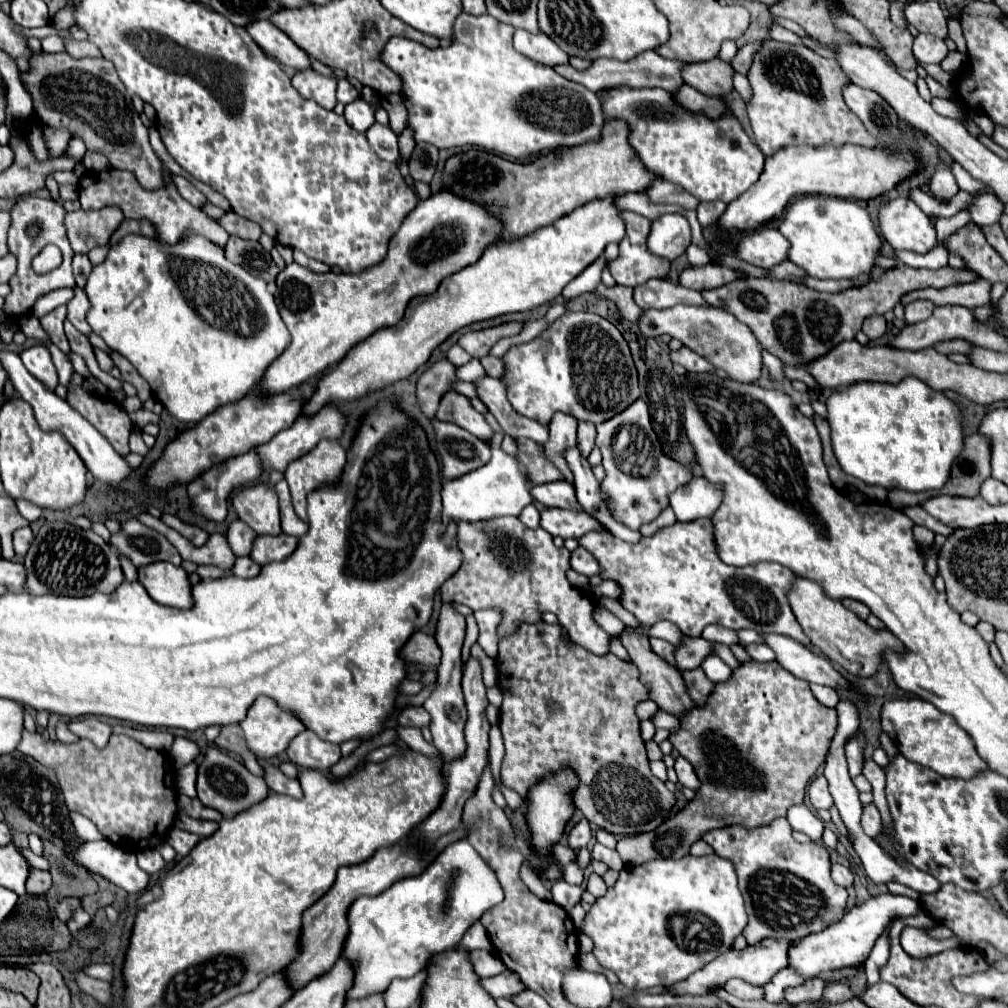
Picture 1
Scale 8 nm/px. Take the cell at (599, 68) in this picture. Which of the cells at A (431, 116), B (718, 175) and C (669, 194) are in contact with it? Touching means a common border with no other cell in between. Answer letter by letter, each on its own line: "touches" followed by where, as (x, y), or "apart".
A: touches (573, 81)
B: touches (637, 87)
C: apart

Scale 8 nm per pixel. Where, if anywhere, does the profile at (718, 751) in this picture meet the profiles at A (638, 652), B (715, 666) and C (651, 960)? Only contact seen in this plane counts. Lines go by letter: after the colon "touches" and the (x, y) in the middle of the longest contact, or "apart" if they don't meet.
A: touches (687, 711)
B: touches (726, 679)
C: touches (657, 858)

